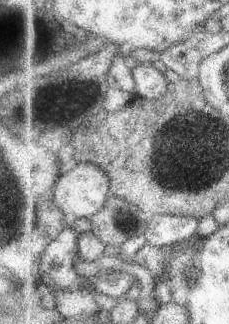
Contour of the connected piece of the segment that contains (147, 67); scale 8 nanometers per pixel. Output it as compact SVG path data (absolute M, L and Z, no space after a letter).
M134 63L135 93L149 99L159 99L167 95L172 84L163 71L159 71L153 63Z

